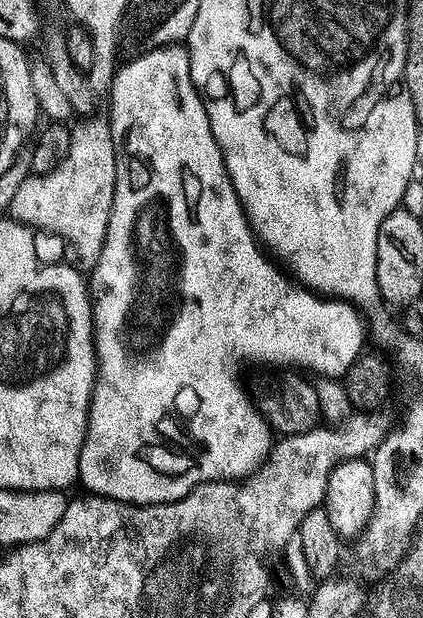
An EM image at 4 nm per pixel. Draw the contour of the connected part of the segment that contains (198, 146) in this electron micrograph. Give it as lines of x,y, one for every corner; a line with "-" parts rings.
186,45
159,46
148,54
140,54
139,57
130,59
126,64
128,66
120,65
115,71
109,101
111,135
116,148
113,208
109,216
105,244
101,248
99,258
90,267
91,278
89,274
97,365
95,386
91,389
91,410
87,413
87,435
79,457
78,481
84,482
91,489
88,491
95,496
116,498
118,502
129,502
136,506
154,506
175,502
202,482
242,480
248,474
255,473
271,453
272,427
261,413
260,407
251,403
242,380
231,371
231,362
235,366
241,365
242,362
256,362
259,366
287,366
283,368
312,370
315,376
343,376
364,353
365,322
363,326
362,320
359,319
360,311
351,303
320,296
298,281
292,280
261,249
260,243
251,233
251,225
243,215
243,206
233,188
231,177
227,175
217,140
213,140
203,97
199,95
199,90
191,79

